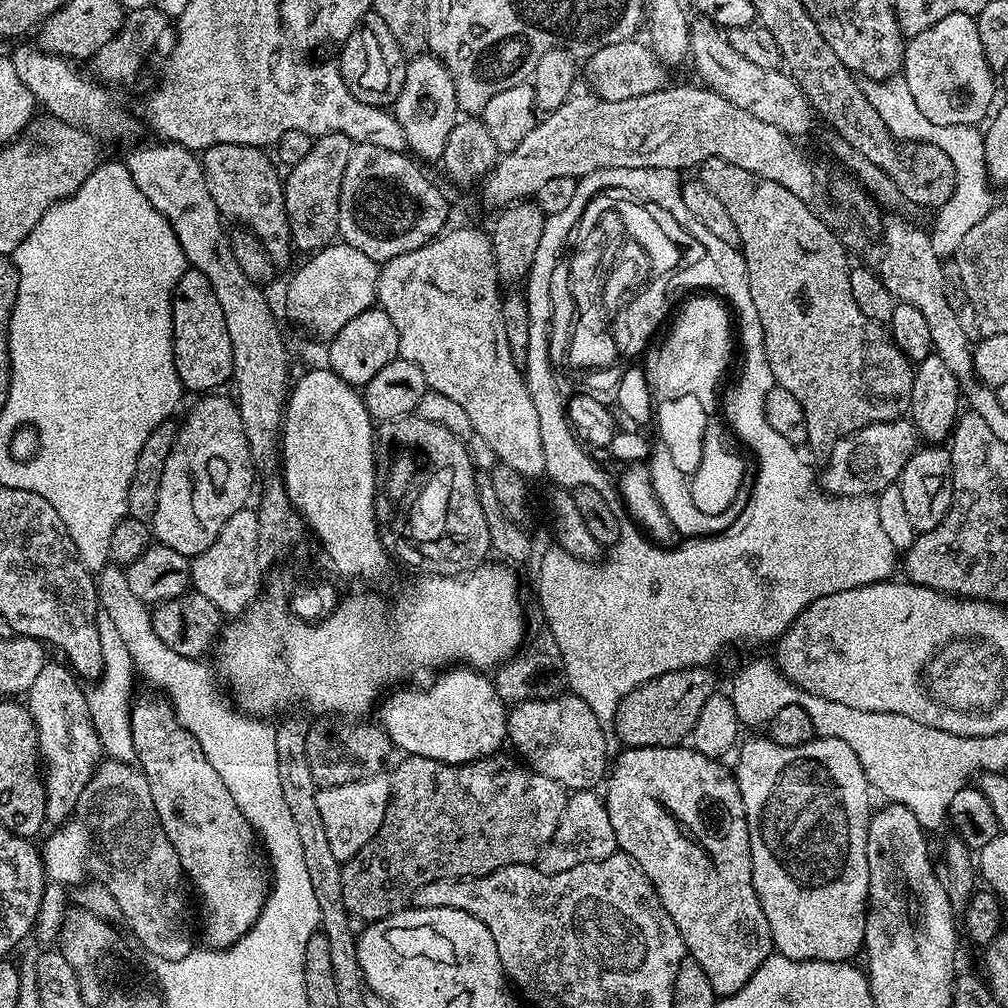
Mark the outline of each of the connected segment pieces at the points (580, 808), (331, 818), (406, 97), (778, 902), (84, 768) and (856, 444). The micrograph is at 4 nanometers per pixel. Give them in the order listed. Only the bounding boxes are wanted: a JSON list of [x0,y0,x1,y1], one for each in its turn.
[[538,790,617,874],[317,775,390,862],[394,54,457,161],[734,734,870,961],[26,661,103,824],[822,418,918,497]]

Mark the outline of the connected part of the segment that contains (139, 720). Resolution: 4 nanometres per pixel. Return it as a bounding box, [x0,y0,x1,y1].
[132,694,270,948]

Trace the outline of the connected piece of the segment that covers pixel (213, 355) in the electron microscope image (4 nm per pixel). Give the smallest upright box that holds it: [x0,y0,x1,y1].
[172,267,236,394]

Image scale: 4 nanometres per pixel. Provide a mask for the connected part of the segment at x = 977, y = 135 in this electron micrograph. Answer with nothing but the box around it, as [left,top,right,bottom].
[863,74,994,258]

